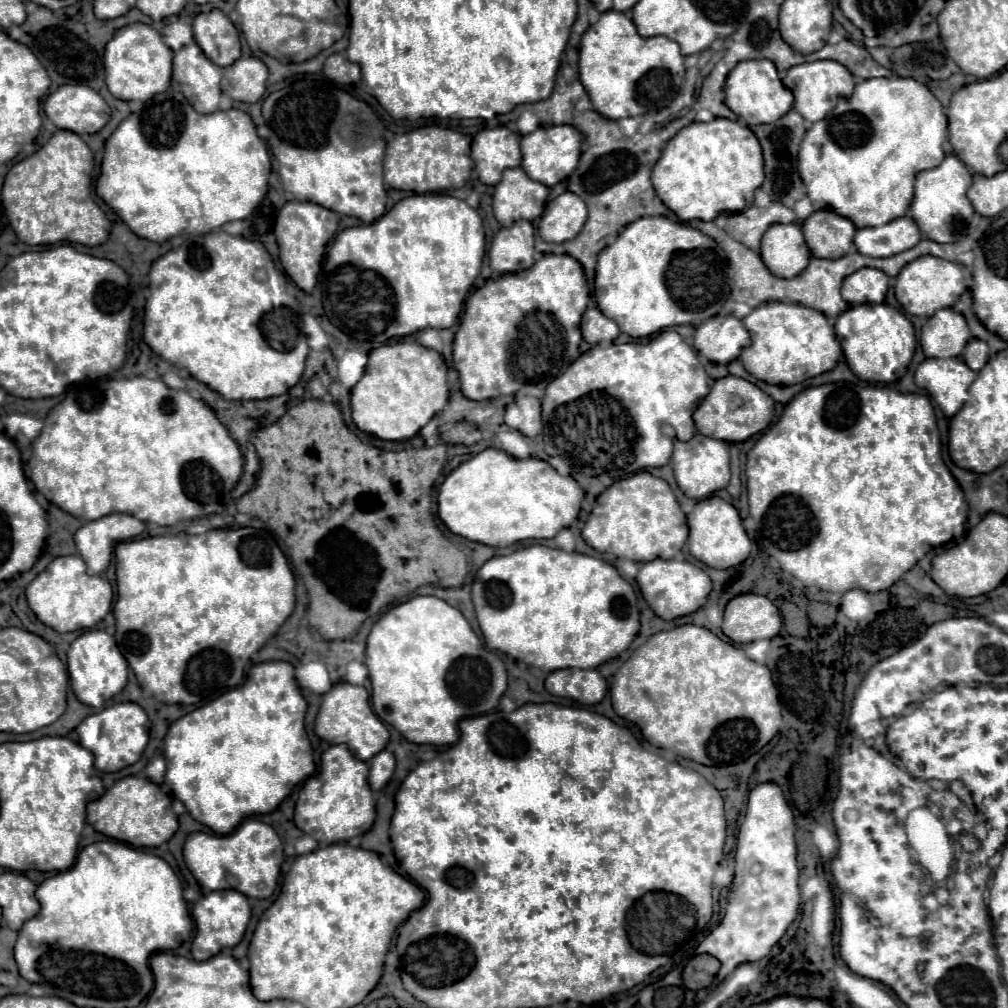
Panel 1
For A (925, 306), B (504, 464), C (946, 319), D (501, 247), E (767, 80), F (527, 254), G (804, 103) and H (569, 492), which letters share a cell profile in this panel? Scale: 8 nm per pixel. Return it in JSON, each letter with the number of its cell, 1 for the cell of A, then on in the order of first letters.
{"A":1,"B":2,"C":3,"D":4,"E":5,"F":4,"G":6,"H":2}

